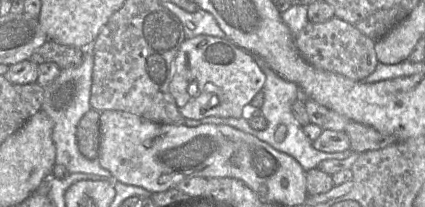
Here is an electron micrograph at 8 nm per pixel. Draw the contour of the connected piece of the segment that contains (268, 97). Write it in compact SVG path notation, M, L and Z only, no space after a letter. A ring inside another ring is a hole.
M256 56L256 62L262 68L266 75L266 82L262 89L264 93L264 104L261 107L261 115L267 120L268 125L265 130L252 129L245 118L230 118L230 117L206 117L201 120L185 120L185 125L188 127L198 127L203 124L217 124L226 125L240 130L246 134L252 135L261 141L264 141L271 145L276 150L286 153L295 158L305 171L309 171L312 168L316 169L318 164L324 160L330 159L346 159L354 152L351 150L344 150L334 153L327 153L316 150L313 147L313 141L303 131L303 126L296 120L292 113L292 105L300 98L307 99L303 96L299 86L293 82L287 81L276 74L266 62L259 56Z

